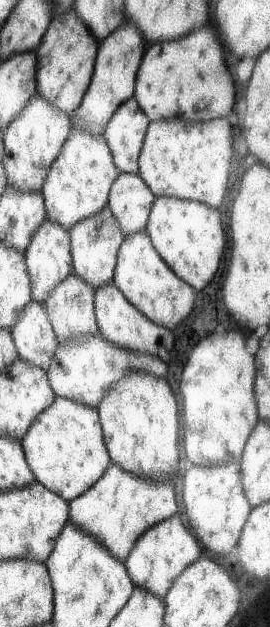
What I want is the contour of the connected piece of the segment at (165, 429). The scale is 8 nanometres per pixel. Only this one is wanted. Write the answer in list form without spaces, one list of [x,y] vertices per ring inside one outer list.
[[[143,375],[121,379],[99,399],[97,405],[111,461],[125,471],[143,477],[177,475],[179,465],[179,415],[177,403],[166,381]]]

